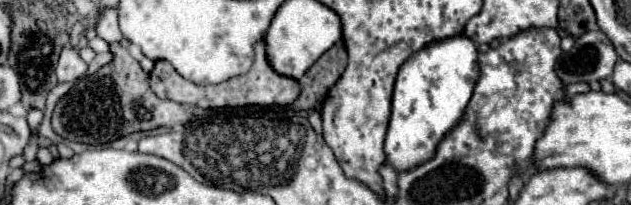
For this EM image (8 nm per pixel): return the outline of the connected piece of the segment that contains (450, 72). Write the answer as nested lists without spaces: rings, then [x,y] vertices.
[[[451,36],[439,42],[433,42],[431,46],[425,46],[423,50],[415,52],[407,62],[399,68],[397,80],[395,80],[395,92],[393,92],[393,108],[391,108],[391,122],[385,138],[385,154],[387,162],[393,164],[399,172],[409,170],[413,166],[419,166],[421,162],[429,160],[435,154],[437,142],[459,122],[463,116],[463,110],[471,98],[471,90],[475,86],[475,78],[479,78],[479,64],[477,64],[477,48],[469,38],[463,36]]]

